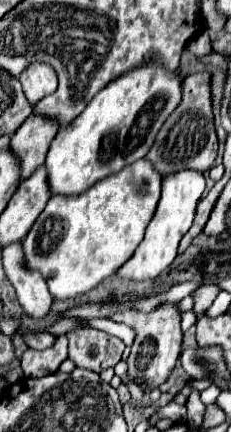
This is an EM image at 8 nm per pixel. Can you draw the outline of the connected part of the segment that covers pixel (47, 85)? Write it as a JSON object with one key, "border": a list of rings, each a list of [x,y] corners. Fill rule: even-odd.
{"border":[[[32,63],[22,75],[20,75],[20,83],[24,89],[26,99],[34,105],[36,101],[40,101],[46,95],[52,95],[58,87],[58,79],[56,79],[56,71],[46,65],[46,63]]]}

